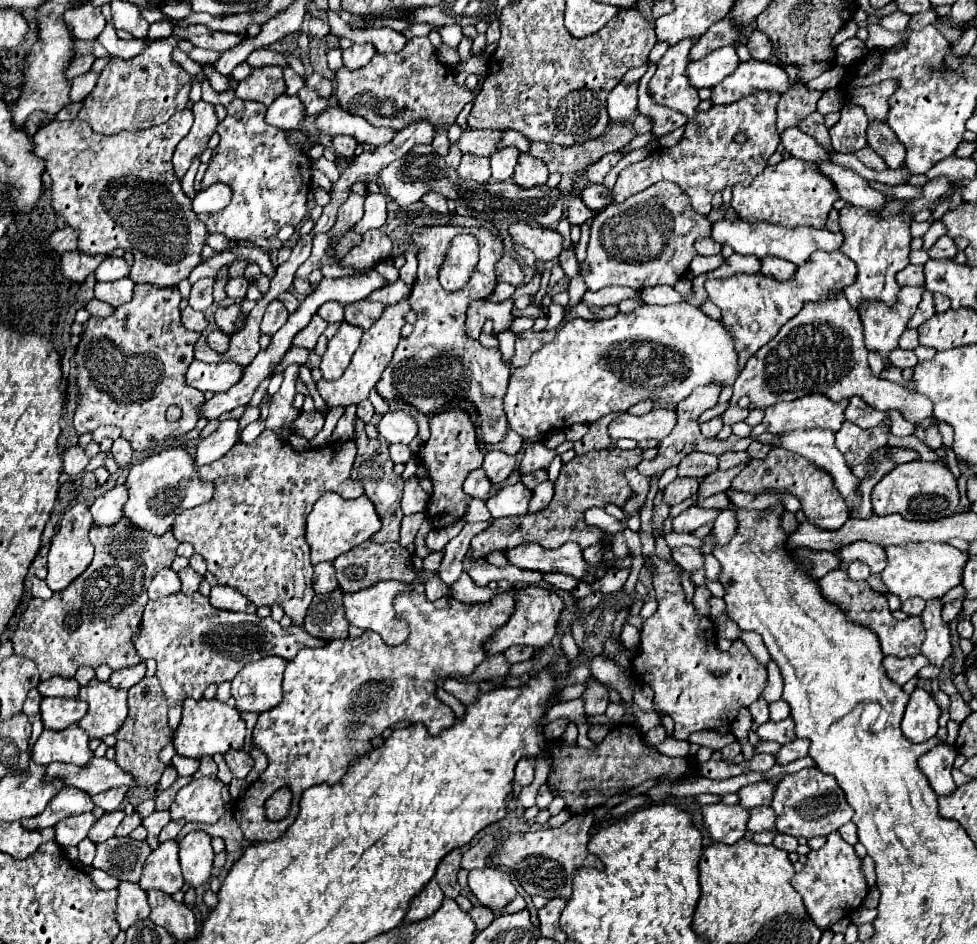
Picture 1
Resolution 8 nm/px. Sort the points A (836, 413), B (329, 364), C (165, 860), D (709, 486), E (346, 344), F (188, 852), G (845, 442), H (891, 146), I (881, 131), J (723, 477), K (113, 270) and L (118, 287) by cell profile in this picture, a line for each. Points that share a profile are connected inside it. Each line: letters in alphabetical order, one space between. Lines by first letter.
A
B E
C
D J
F
G
H I
K
L

